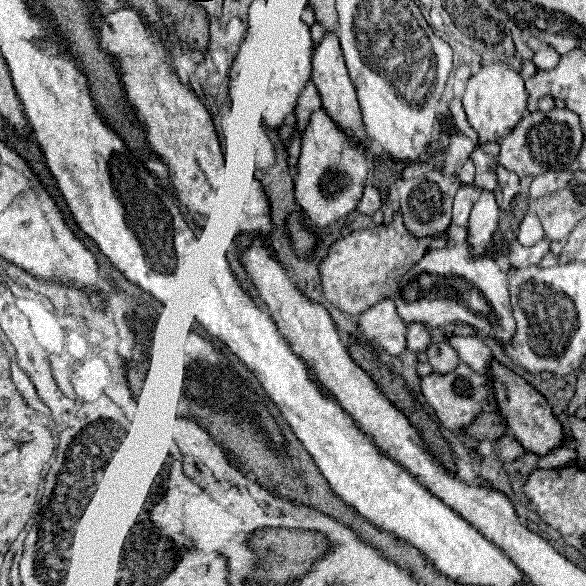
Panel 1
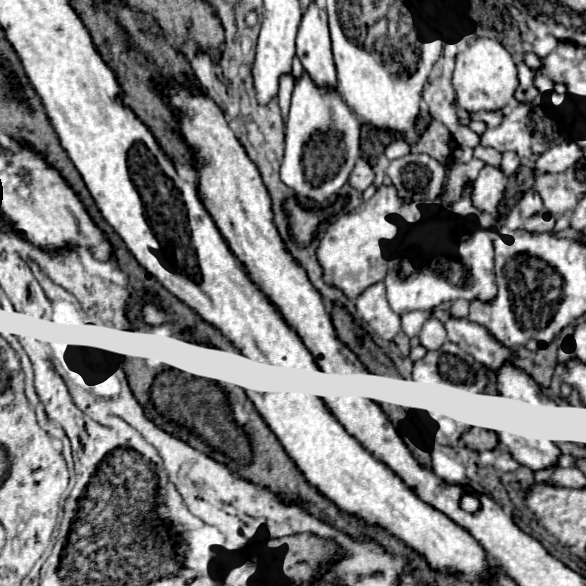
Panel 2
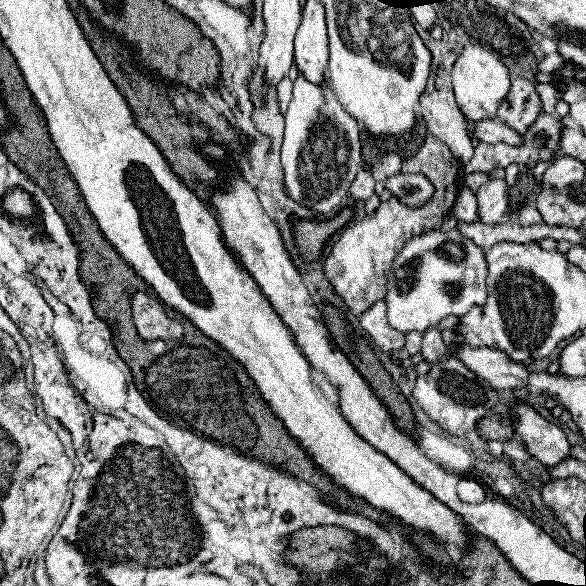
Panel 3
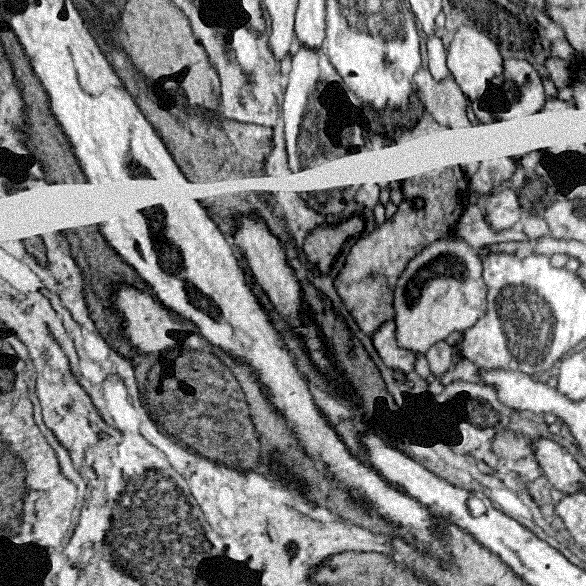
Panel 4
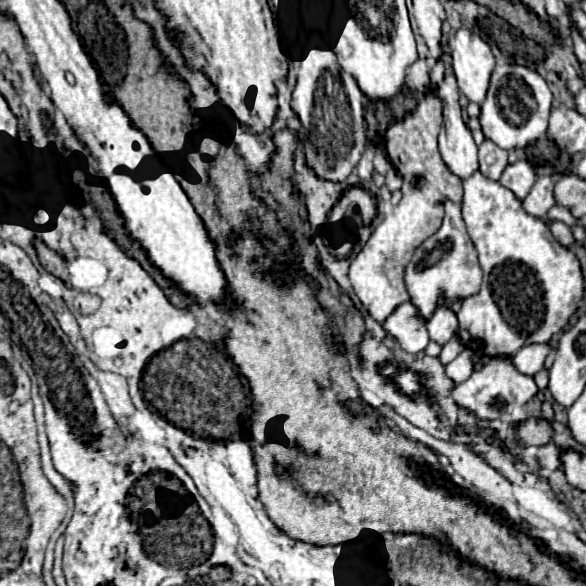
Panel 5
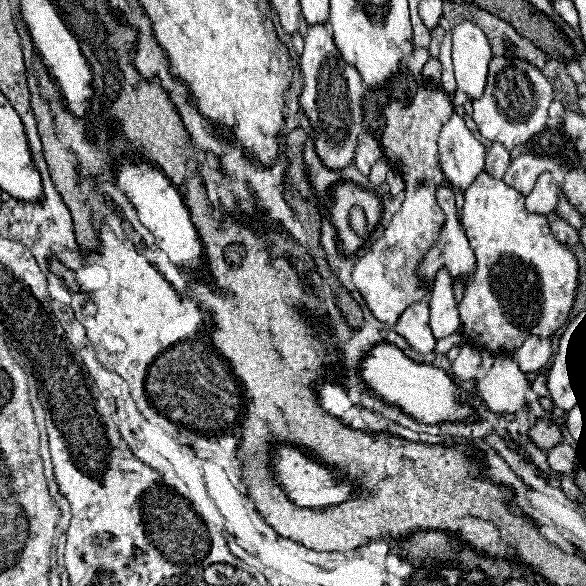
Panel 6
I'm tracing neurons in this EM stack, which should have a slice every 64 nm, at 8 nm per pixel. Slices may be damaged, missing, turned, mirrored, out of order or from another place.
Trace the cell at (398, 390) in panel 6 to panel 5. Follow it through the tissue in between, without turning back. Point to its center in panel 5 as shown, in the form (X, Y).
(409, 382)

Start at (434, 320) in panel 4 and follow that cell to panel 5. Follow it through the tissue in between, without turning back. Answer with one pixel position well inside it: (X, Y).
(444, 267)

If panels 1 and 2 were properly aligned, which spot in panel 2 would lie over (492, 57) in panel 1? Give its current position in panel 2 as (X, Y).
(482, 39)

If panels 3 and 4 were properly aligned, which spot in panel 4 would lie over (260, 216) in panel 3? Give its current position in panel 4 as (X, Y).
(261, 221)

